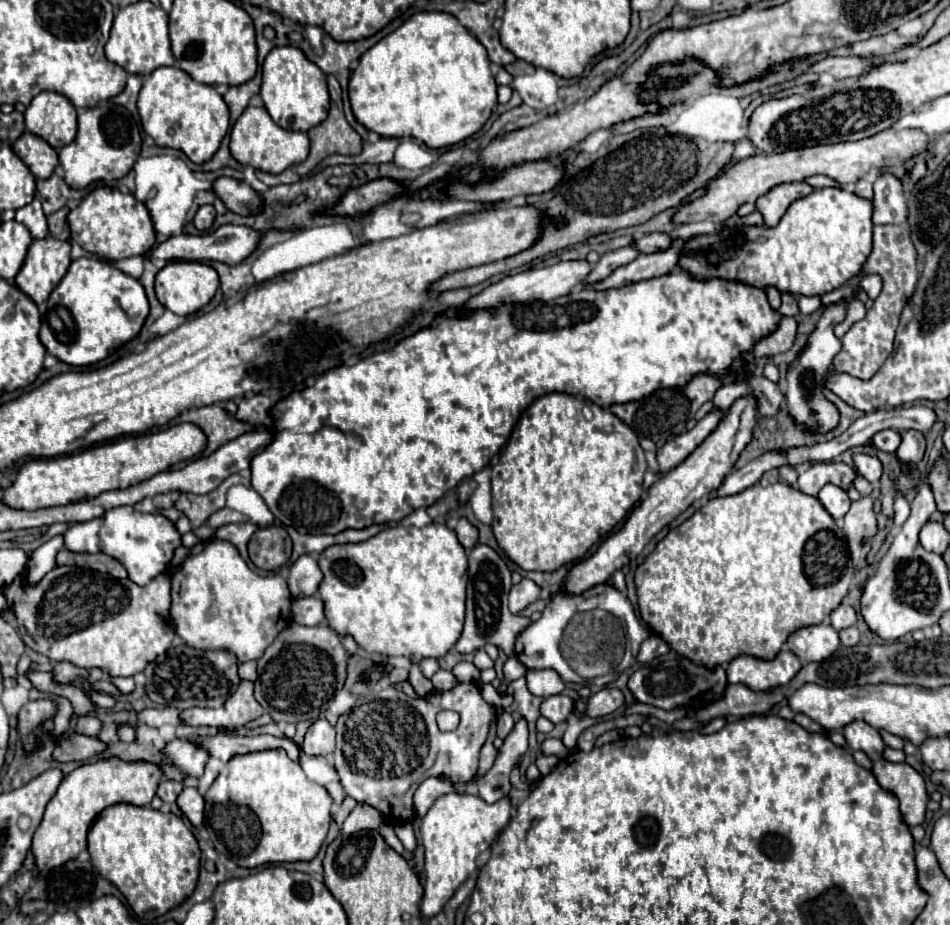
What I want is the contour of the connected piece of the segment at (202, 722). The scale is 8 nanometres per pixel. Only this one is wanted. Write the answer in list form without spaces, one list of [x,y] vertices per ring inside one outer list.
[[[242,680],[234,696],[226,700],[220,708],[188,708],[180,710],[180,720],[190,726],[222,726],[222,728],[240,728],[248,720],[254,720],[264,714],[264,708],[254,698],[254,686],[248,680]]]

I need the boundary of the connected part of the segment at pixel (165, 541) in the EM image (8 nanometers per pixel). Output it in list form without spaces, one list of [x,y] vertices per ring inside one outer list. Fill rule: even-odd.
[[[120,506],[108,510],[104,516],[90,522],[78,522],[64,534],[70,552],[104,552],[114,556],[128,572],[128,578],[138,586],[146,586],[154,576],[166,570],[176,548],[182,546],[182,536],[174,528],[174,522],[162,514],[144,514],[134,506]]]

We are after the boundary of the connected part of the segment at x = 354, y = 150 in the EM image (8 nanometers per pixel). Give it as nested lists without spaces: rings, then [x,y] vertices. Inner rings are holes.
[[[328,76],[328,90],[330,90],[330,112],[328,118],[308,130],[310,138],[310,156],[296,166],[300,176],[310,174],[326,156],[332,154],[360,154],[362,140],[360,136],[348,126],[344,112],[342,112],[342,92],[336,78]]]

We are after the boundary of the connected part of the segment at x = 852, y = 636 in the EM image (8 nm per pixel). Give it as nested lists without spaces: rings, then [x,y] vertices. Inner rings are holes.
[[[850,626],[850,628],[842,630],[842,632],[840,632],[840,640],[842,640],[844,646],[854,646],[854,644],[858,644],[858,640],[860,640],[858,628],[856,628],[856,626]]]

